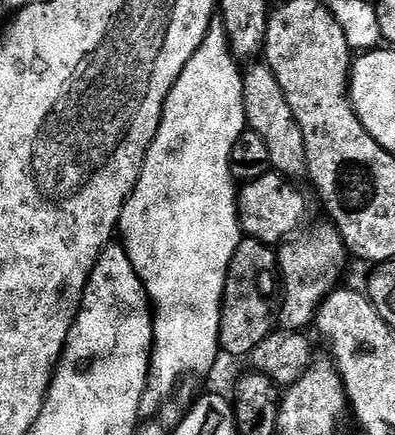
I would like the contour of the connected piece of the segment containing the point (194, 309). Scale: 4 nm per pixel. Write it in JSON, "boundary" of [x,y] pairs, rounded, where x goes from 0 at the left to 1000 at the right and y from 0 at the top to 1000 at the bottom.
{"boundary":[[[539,48],[527,62],[527,80],[430,202],[400,303],[365,347],[354,411],[304,490],[301,554],[342,630],[359,644],[387,715],[375,871],[352,945],[365,956],[392,954],[448,903],[451,890],[478,867],[476,857],[522,857],[544,837],[547,814],[559,811],[559,690],[572,625],[618,545],[597,476],[597,414],[580,372],[585,336],[628,287],[618,255],[618,184],[610,154],[597,149],[603,143],[577,108],[562,51]]]}

